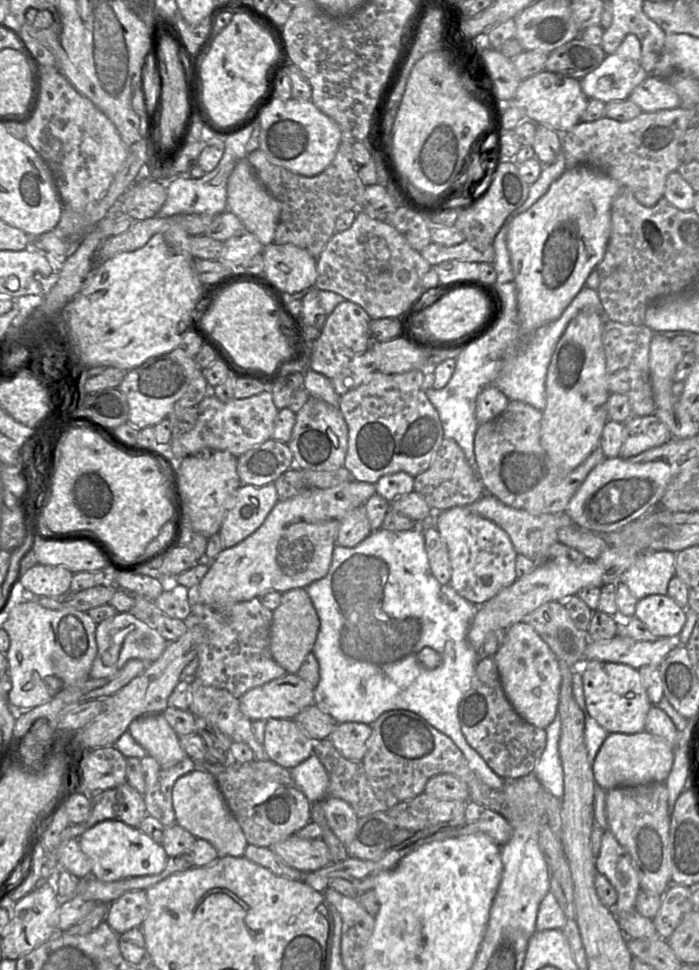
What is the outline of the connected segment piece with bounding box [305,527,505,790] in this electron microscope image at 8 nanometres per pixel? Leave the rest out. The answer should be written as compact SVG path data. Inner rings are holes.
M415 527L408 531L388 531L379 529L373 531L365 540L355 547L346 548L336 545L332 554L332 561L328 573L321 579L312 582L305 587L312 604L317 612L320 626L318 635L312 649L319 663L319 682L314 688L314 704L324 713L330 715L338 723L358 722L372 724L381 714L391 710L408 710L416 713L425 719L434 728L448 736L456 746L461 750L467 759L470 769L479 777L479 779L495 790L503 790L504 779L497 775L467 742L460 727L458 717L458 706L471 686L471 681L475 672L479 652L475 651L467 640L467 633L471 622L476 615L479 606L469 602L461 597L449 585L440 584L433 576L430 570L428 556L425 550L425 541L423 531ZM430 648L437 651L442 656L442 663L433 670L424 669L419 660L418 654L424 649Z

